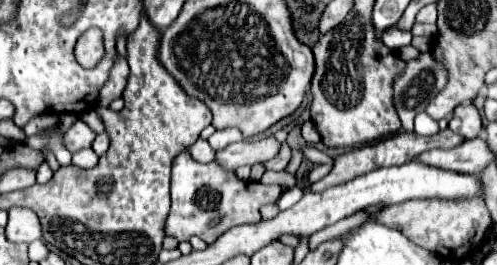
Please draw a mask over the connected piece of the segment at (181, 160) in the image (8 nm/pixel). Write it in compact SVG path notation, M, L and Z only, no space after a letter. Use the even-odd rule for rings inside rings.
M179 154L173 160L171 169L171 210L165 222L165 234L177 238L179 242L189 242L191 236L199 236L207 244L213 244L223 232L233 226L259 222L259 208L263 204L273 204L281 196L281 192L281 186L245 182L234 171L224 170L215 160L203 164L193 160L189 154ZM213 218L221 218L215 228L209 226Z

